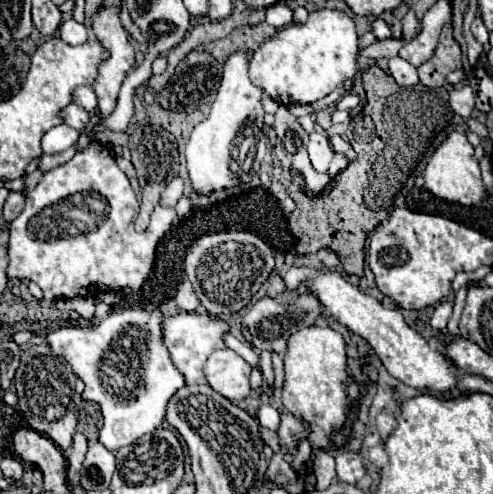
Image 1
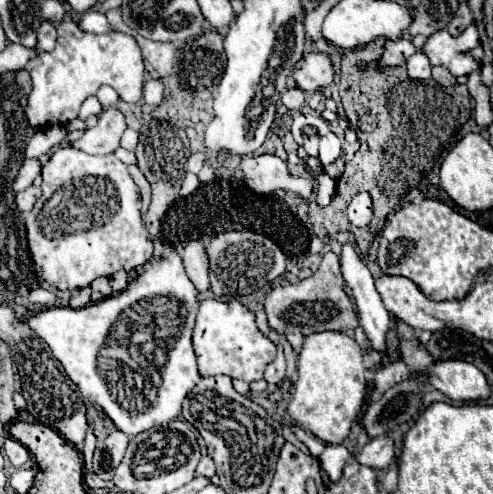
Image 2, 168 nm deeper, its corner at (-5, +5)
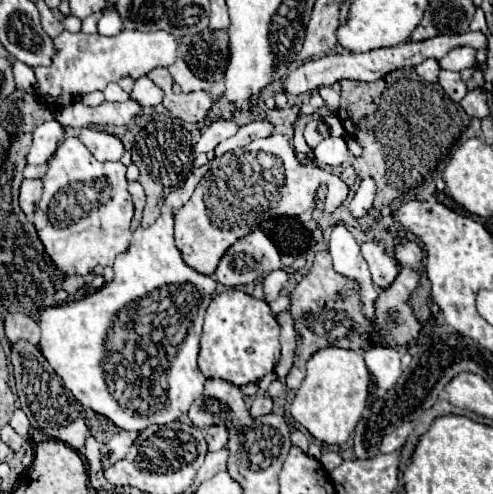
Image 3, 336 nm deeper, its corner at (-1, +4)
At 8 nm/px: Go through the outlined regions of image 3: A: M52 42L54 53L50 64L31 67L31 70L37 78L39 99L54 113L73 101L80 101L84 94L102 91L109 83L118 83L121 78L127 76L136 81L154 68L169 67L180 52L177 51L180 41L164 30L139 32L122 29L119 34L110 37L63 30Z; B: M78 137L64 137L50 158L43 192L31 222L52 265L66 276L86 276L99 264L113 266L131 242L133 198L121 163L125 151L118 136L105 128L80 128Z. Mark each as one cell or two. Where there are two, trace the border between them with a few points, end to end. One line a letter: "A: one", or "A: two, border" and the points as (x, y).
A: one
B: two, border (78, 137), (101, 161), (120, 161)

